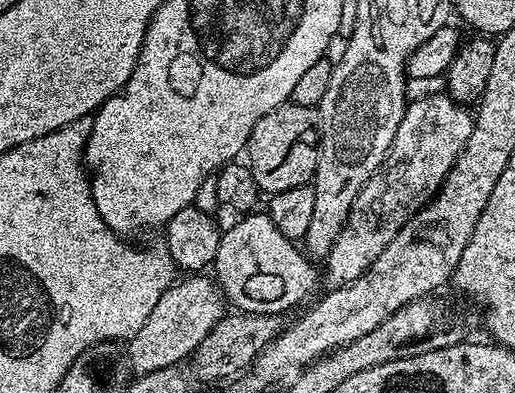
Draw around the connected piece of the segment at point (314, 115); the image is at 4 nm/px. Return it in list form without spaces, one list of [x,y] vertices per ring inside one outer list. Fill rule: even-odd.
[[[286,102],[271,110],[271,114],[263,114],[263,118],[255,122],[243,156],[262,193],[295,190],[295,186],[303,186],[312,181],[317,169],[317,144],[320,141],[320,111]]]

